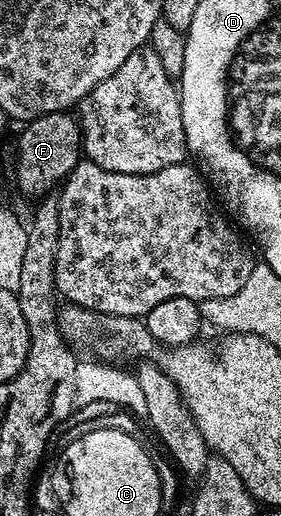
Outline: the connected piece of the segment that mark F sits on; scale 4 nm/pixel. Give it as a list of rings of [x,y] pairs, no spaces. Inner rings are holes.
[[[69,112],[44,114],[22,125],[25,127],[17,138],[17,186],[32,200],[40,200],[56,191],[79,161],[81,127],[78,119],[71,115]]]

